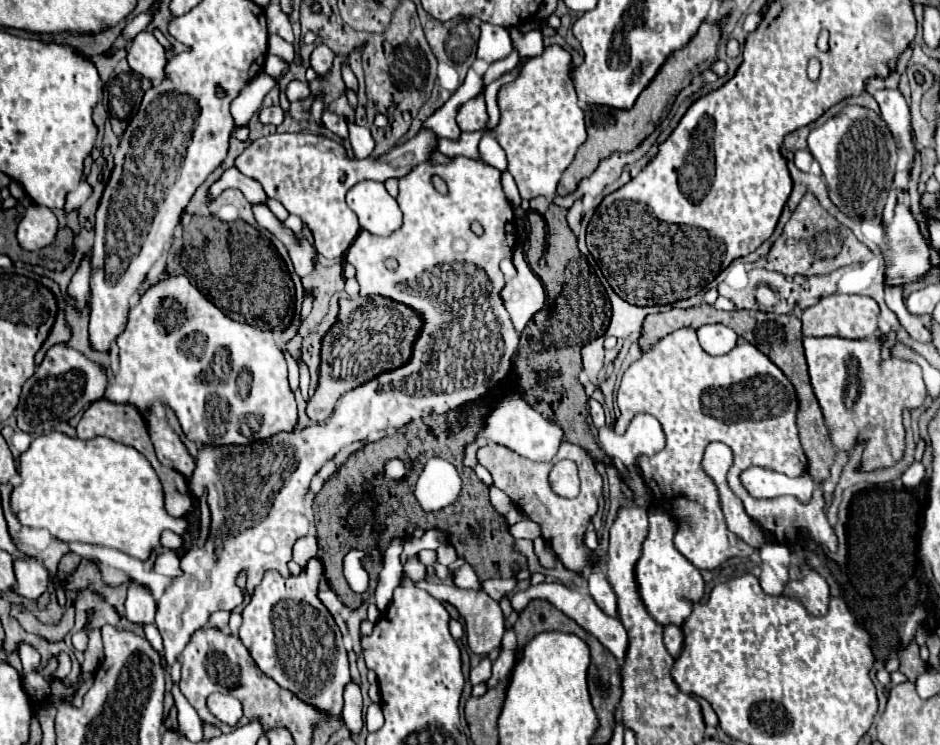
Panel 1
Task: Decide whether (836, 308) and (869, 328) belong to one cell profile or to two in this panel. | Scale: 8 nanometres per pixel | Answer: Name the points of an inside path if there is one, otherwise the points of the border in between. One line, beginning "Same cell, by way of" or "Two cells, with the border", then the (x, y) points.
Same cell, by way of (854, 314)

